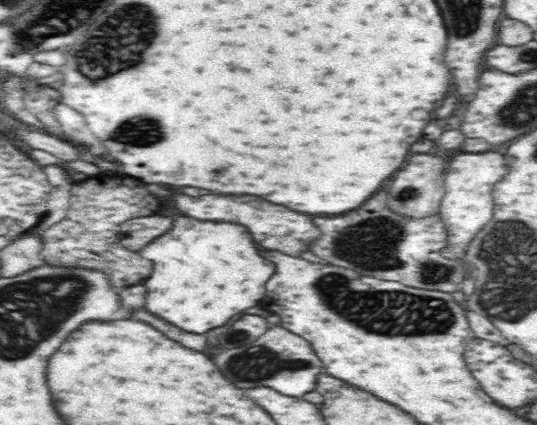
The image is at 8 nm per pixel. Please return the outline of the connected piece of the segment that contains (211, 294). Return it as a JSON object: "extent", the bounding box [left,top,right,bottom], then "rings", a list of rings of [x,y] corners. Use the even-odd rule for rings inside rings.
{"extent":[138,210,273,335],"rings":[[[177,210],[176,212],[172,218],[178,217],[176,223],[173,222],[174,227],[138,252],[140,257],[152,261],[154,265],[150,277],[145,279],[146,301],[143,309],[145,313],[150,313],[156,319],[174,325],[186,333],[202,335],[206,331],[226,325],[234,315],[261,304],[258,299],[262,299],[266,282],[273,274],[273,263],[262,259],[262,254],[256,251],[258,248],[250,243],[253,239],[246,237],[247,231],[242,227],[214,227],[214,223],[194,223],[194,219]]]}

